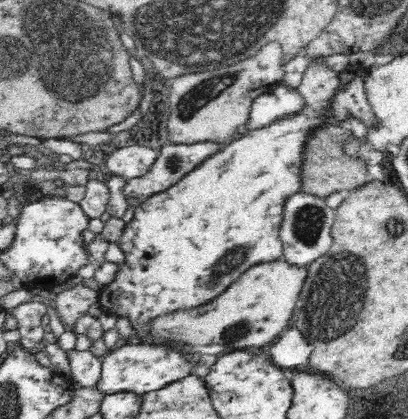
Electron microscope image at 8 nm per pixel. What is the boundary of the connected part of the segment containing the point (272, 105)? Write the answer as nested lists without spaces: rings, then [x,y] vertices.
[[[280,83],[254,100],[248,129],[266,127],[274,119],[300,111],[302,107],[305,107],[305,103],[299,94]]]

